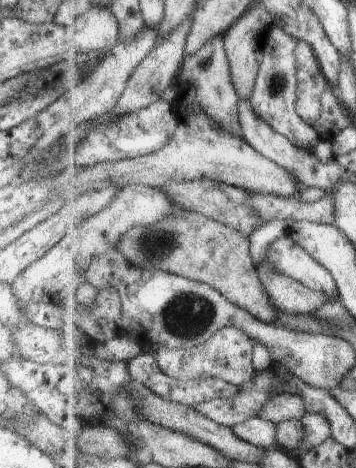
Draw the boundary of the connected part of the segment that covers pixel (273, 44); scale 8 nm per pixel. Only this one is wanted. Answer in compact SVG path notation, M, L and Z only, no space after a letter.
M276 25L264 48L266 59L251 100L261 118L270 122L281 134L288 136L299 148L313 151L320 144L320 134L314 126L311 126L311 122L306 122L298 112L298 86L300 86L298 50L299 40L282 26Z

